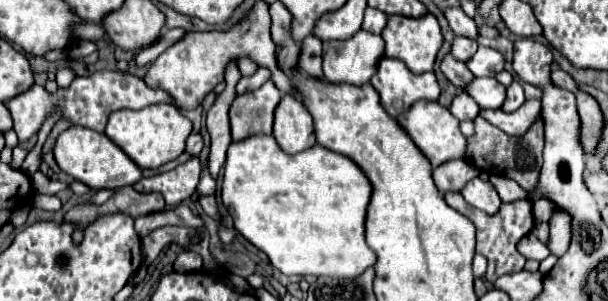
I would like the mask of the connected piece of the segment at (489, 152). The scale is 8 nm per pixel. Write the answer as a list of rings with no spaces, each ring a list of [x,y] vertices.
[[[478,116],[474,120],[474,136],[468,138],[466,154],[462,158],[486,174],[492,172],[504,174],[516,180],[520,186],[528,188],[532,186],[532,182],[536,182],[536,170],[540,170],[540,162],[542,162],[542,148],[544,148],[544,126],[540,118],[524,136],[508,136]]]

